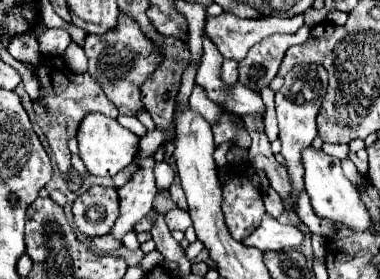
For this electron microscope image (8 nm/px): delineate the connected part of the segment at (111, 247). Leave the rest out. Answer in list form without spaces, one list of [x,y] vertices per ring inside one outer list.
[[[110,234],[108,236],[92,238],[92,248],[98,250],[98,252],[102,252],[102,254],[110,254],[110,252],[114,252],[120,246],[122,246],[122,242],[114,242],[114,238],[110,238]]]

